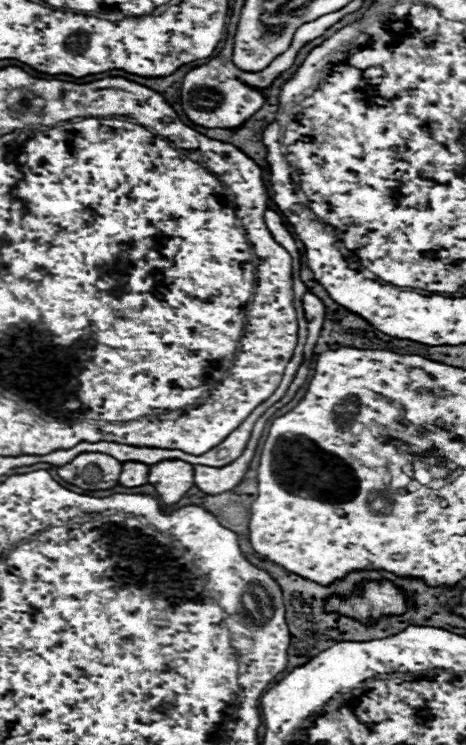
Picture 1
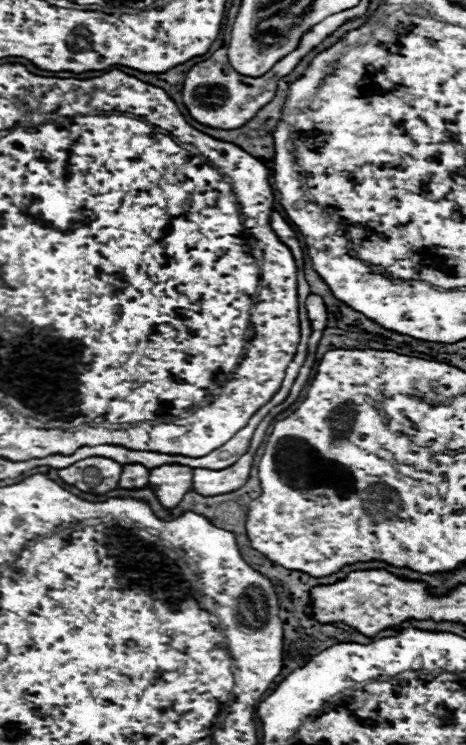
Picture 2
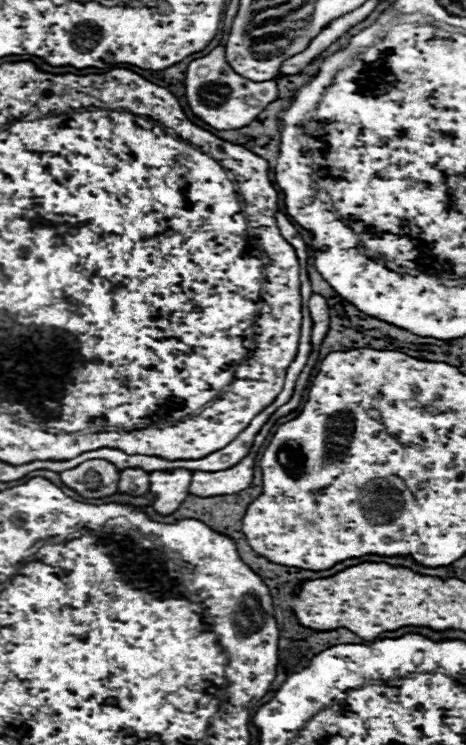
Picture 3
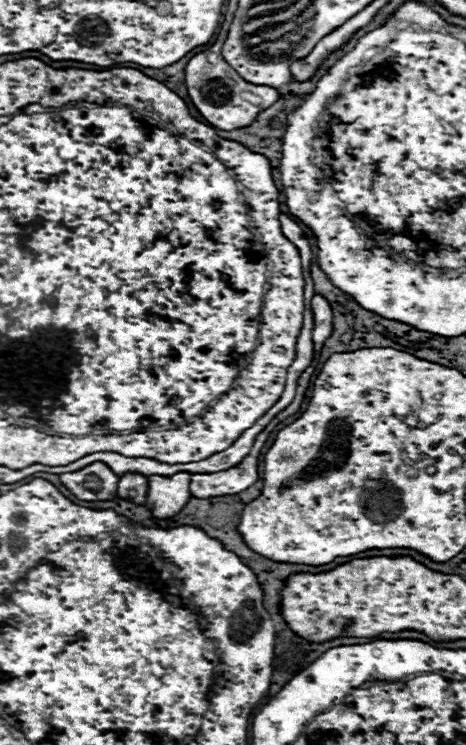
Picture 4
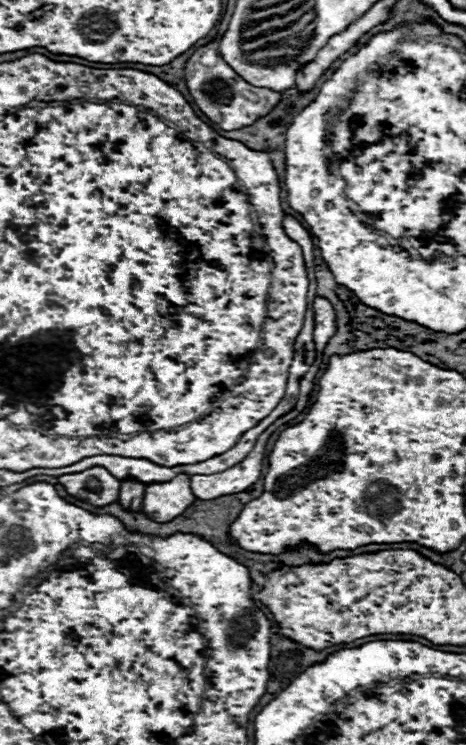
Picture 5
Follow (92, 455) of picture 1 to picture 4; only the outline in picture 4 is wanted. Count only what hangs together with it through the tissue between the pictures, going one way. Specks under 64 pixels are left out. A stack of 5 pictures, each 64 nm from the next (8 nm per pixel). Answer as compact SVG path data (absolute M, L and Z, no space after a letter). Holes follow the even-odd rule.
M90 464L78 472L60 474L60 482L80 500L98 502L116 498L118 476L106 464Z

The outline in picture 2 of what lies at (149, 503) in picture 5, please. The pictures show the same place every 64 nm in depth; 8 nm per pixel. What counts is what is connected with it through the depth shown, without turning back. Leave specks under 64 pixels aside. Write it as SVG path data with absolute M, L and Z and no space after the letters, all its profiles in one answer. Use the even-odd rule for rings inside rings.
M170 466L150 470L150 488L164 508L174 508L180 504L184 494L192 488L192 468Z

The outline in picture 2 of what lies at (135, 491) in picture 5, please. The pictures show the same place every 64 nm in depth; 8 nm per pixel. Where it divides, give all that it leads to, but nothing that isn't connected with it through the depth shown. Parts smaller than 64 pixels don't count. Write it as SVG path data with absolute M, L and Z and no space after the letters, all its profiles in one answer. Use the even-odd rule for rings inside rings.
M128 464L122 468L120 474L120 488L128 488L128 490L140 490L148 486L148 470L140 468L140 464Z

